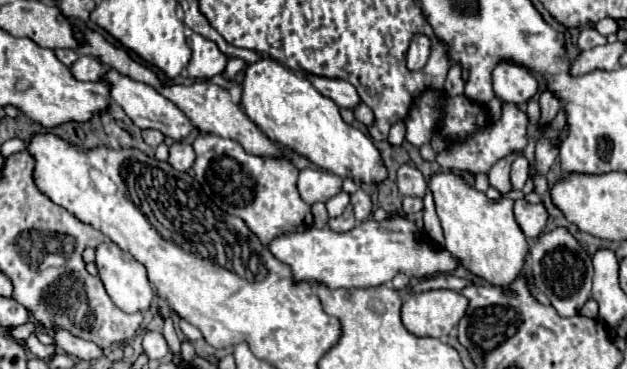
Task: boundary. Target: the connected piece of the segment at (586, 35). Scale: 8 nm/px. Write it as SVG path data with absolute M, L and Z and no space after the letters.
M586 26L586 28L580 30L580 36L578 36L578 48L580 50L602 46L602 44L606 44L606 38L600 36L592 26Z

